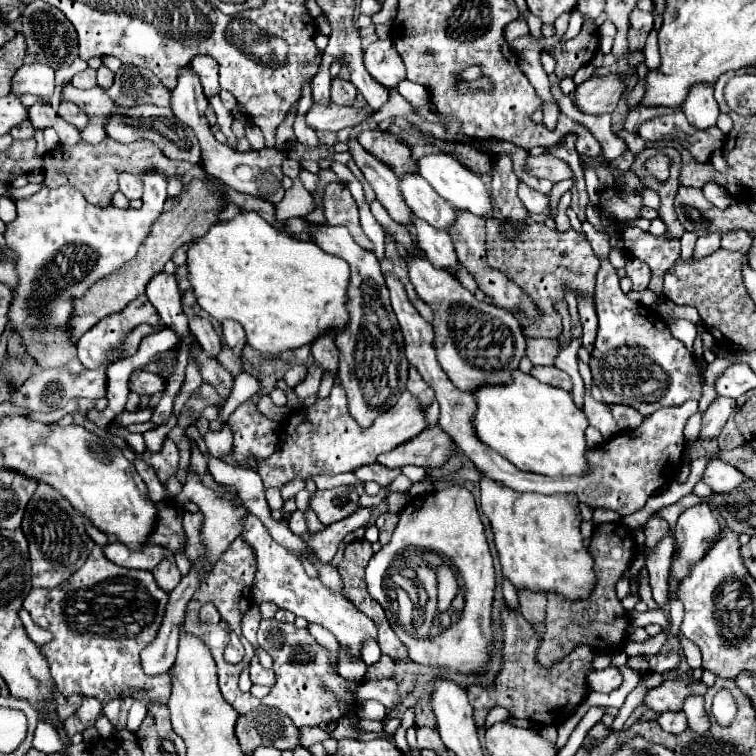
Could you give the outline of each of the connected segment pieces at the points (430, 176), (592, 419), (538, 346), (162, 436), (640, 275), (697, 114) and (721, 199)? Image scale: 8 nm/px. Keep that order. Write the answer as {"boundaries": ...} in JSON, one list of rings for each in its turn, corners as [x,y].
{"boundaries":[[[[429,155],[419,159],[419,175],[427,179],[427,183],[445,199],[449,201],[455,209],[459,211],[471,211],[477,217],[489,219],[493,217],[493,203],[487,191],[487,185],[483,183],[483,179],[471,171],[467,171],[461,163],[457,163],[453,157],[449,155]]],[[[585,391],[585,395],[583,395],[583,413],[587,415],[589,423],[601,431],[605,441],[613,439],[619,433],[619,427],[617,427],[617,423],[613,419],[609,407],[605,403],[595,401],[589,391]]],[[[527,337],[527,357],[533,365],[553,365],[559,355],[559,339],[531,339]]],[[[172,414],[167,424],[143,433],[142,436],[145,440],[147,449],[151,452],[160,451],[164,441],[167,438],[169,431],[171,431],[171,429],[176,424],[177,424],[177,417],[174,414]]],[[[627,259],[625,269],[627,269],[627,277],[633,281],[633,291],[643,291],[649,287],[651,269],[647,267],[647,263],[639,259]]],[[[707,83],[695,85],[687,95],[685,103],[681,105],[681,109],[693,127],[699,127],[699,129],[713,127],[719,117],[719,107],[713,97],[713,85],[707,85]]],[[[707,183],[707,185],[703,187],[703,193],[705,193],[705,197],[707,197],[715,207],[719,207],[719,209],[727,209],[727,207],[733,203],[733,197],[731,197],[725,189],[719,189],[715,183]]]]}

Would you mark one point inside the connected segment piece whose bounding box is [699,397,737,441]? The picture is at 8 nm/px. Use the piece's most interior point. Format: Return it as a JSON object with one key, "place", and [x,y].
{"place":[714,419]}

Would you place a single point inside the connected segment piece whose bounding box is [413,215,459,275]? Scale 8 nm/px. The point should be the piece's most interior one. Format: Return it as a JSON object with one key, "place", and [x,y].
{"place":[437,245]}

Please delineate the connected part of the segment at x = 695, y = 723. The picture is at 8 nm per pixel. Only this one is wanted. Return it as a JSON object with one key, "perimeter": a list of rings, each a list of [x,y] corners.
{"perimeter":[[[689,697],[689,699],[685,701],[683,713],[685,713],[687,721],[689,721],[691,731],[695,731],[695,733],[703,733],[703,731],[709,729],[711,721],[709,721],[709,717],[707,717],[707,713],[705,713],[703,697]]]}

